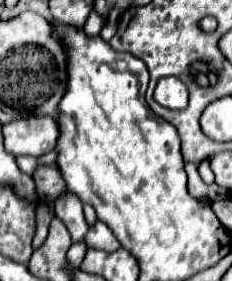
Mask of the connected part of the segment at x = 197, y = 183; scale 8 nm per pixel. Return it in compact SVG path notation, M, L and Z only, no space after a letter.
M184 161L184 169L188 173L188 191L190 195L206 195L206 197L212 197L212 185L206 185L198 171L196 171L196 165L190 163L190 161Z

